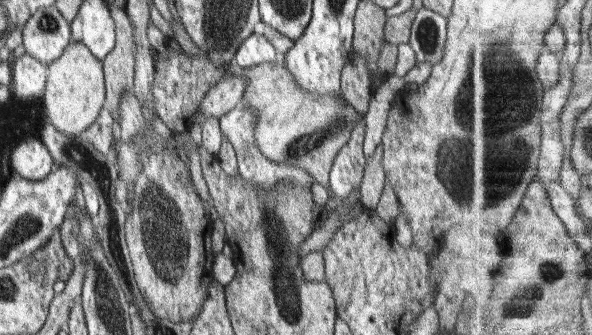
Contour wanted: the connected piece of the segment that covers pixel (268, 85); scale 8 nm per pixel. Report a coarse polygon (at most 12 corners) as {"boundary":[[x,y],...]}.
{"boundary":[[283,55],[225,72],[246,79],[259,151],[329,190],[335,154],[364,120],[318,95]]}

